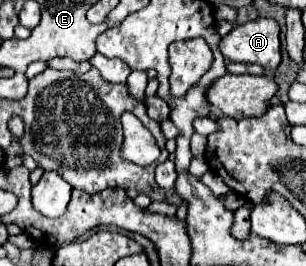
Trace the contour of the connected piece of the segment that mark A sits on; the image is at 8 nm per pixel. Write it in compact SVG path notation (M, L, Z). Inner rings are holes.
M264 17L236 25L222 37L220 51L228 61L258 63L274 71L280 65L280 25Z

